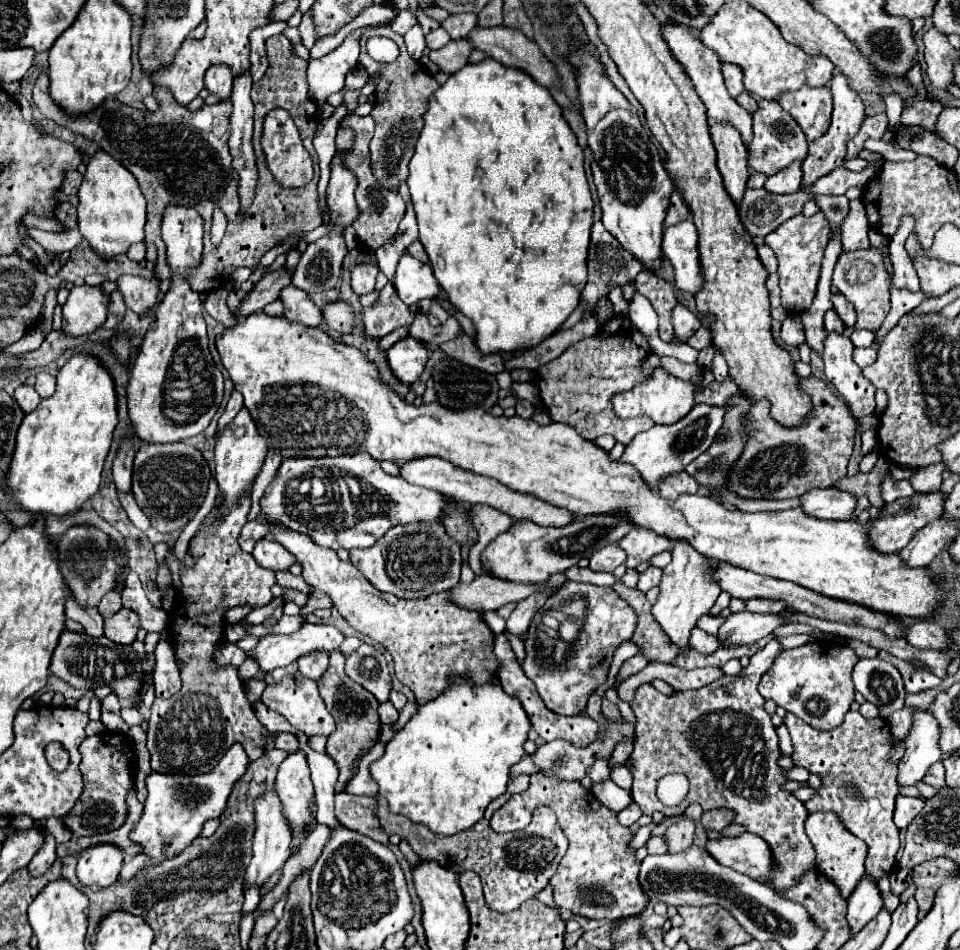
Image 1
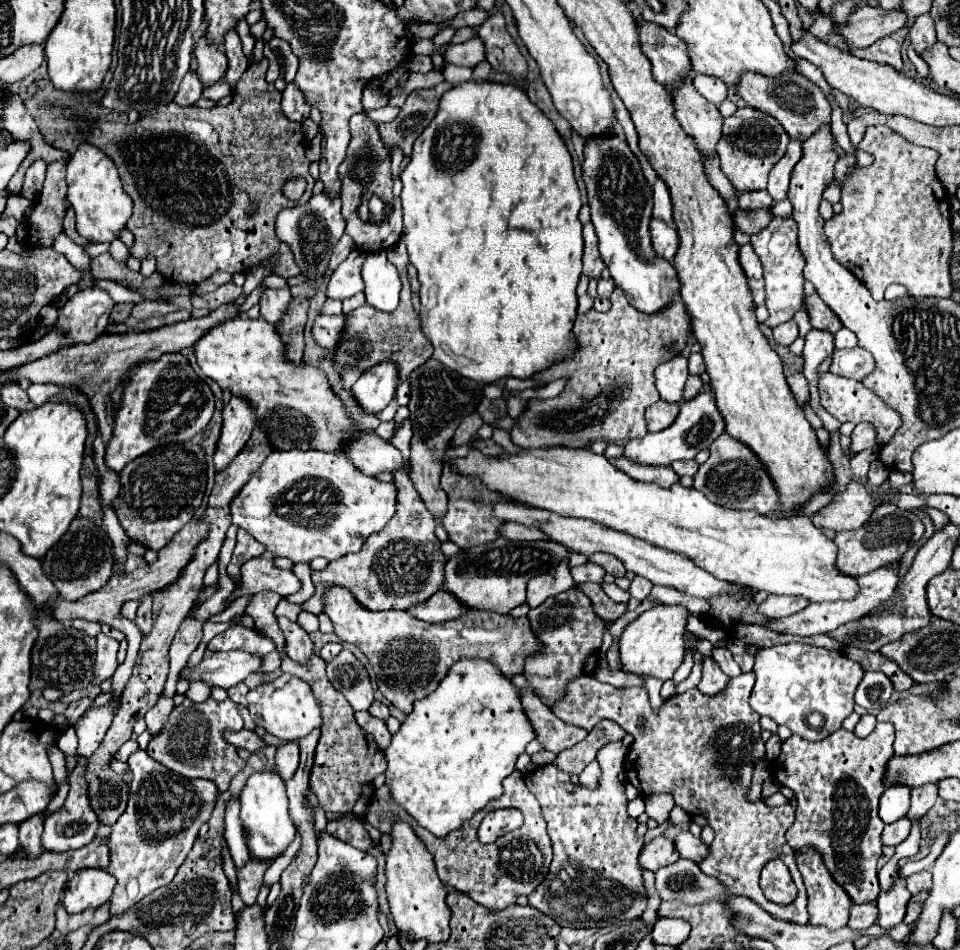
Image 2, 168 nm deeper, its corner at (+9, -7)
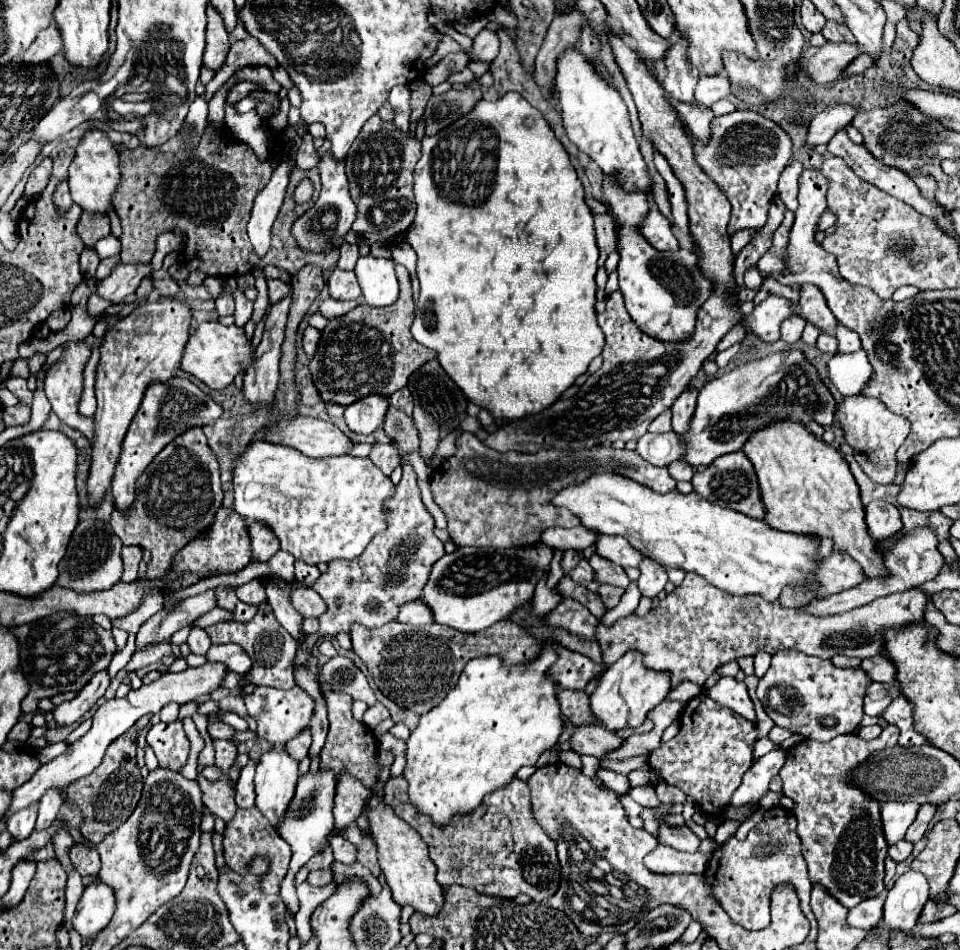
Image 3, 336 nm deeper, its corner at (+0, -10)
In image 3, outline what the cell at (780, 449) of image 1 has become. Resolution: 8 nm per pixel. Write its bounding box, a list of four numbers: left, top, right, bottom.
[692,451,766,519]

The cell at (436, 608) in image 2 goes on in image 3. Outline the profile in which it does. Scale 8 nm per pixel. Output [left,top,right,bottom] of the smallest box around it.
[398,599,434,627]

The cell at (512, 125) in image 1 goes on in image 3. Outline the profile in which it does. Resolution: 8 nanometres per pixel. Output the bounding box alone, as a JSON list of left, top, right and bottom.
[406,93,604,421]

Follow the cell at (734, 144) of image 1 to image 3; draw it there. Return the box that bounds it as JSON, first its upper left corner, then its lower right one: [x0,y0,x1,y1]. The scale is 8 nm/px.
[662,39,700,105]

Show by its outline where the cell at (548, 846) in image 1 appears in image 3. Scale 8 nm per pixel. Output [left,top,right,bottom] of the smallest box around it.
[384,775,560,901]

